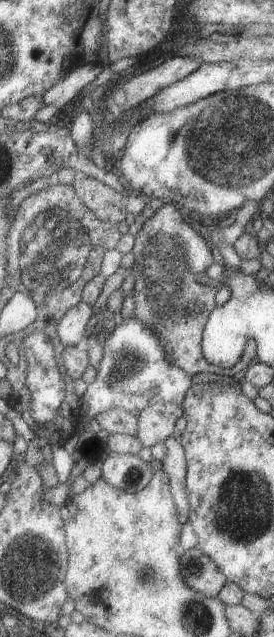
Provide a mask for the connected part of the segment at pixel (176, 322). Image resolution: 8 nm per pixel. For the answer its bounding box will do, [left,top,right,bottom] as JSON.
[130,203,257,379]

